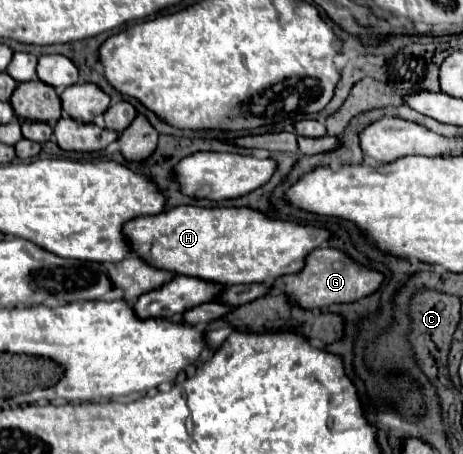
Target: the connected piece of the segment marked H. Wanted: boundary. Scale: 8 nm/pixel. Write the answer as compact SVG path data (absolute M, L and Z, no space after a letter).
M174 207L152 217L136 217L124 225L124 235L132 245L132 255L144 259L148 265L174 275L188 275L222 287L240 283L272 283L282 275L298 273L304 267L306 255L328 241L330 231L324 227L304 227L292 221L268 219L266 215L246 207Z

